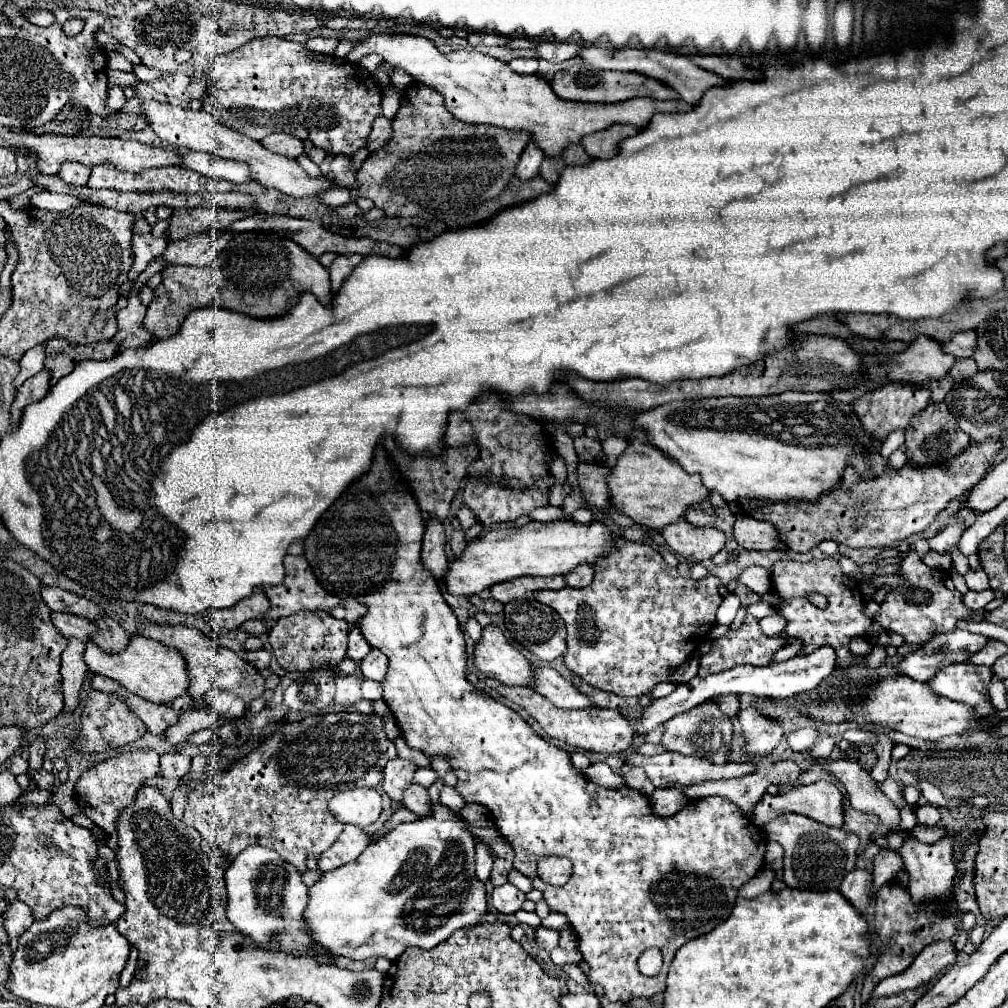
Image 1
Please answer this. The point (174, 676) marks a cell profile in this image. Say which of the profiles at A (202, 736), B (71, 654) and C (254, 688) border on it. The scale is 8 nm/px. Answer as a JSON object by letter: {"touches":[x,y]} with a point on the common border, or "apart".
{"A":"apart","B":{"touches":[83,657]},"C":{"touches":[179,652]}}

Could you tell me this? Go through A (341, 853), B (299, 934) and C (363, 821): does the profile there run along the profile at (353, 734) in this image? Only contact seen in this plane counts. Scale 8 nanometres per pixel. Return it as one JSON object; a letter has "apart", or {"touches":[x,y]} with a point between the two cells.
{"A":{"touches":[332,844]},"B":{"touches":[271,850]},"C":{"touches":[345,789]}}

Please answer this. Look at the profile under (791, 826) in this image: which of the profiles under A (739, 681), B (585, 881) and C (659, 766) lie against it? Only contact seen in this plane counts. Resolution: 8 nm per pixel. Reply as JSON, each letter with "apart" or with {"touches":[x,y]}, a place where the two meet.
{"A":"apart","B":{"touches":[764,833]},"C":"apart"}

